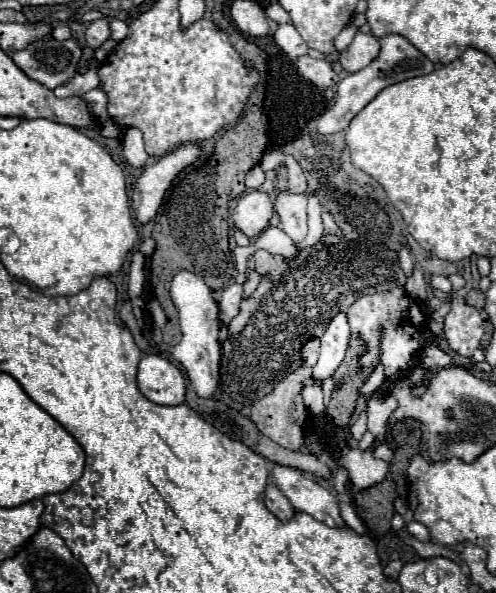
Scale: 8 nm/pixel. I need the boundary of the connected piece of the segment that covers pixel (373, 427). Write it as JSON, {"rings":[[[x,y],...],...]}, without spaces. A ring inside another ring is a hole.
{"rings":[[[372,398],[368,402],[368,430],[374,436],[374,442],[368,448],[368,452],[372,452],[380,444],[380,440],[384,438],[384,434],[386,434],[386,422],[388,422],[388,418],[392,416],[392,412],[396,408],[398,408],[396,398],[384,398],[384,400]]]}

